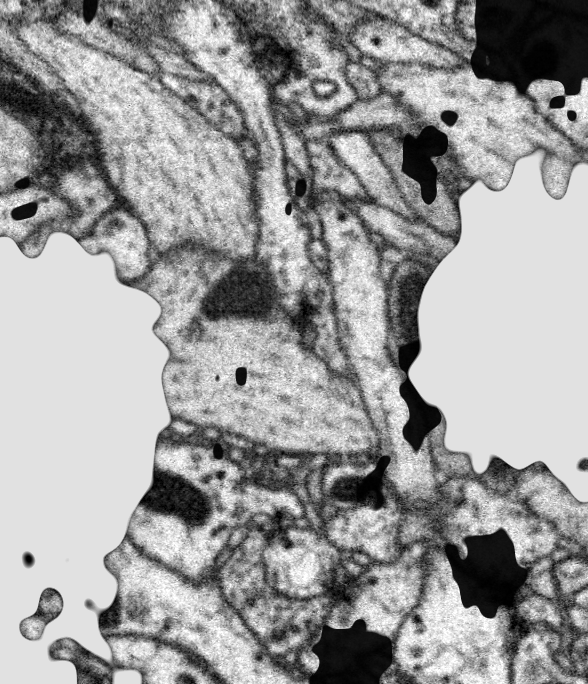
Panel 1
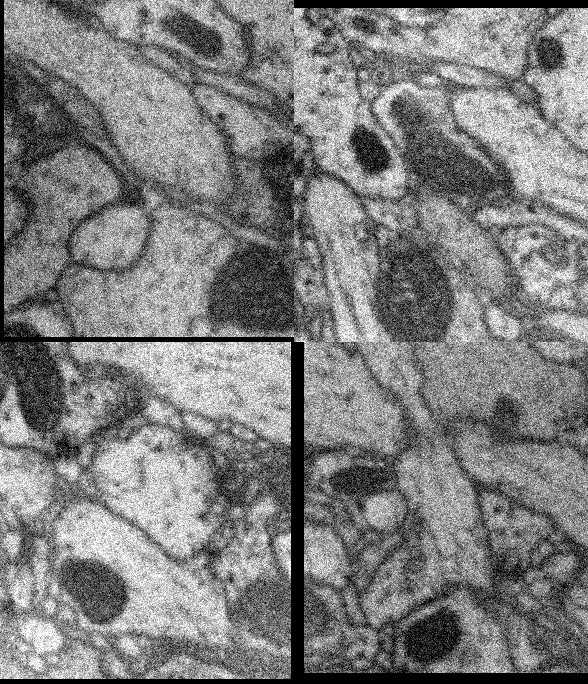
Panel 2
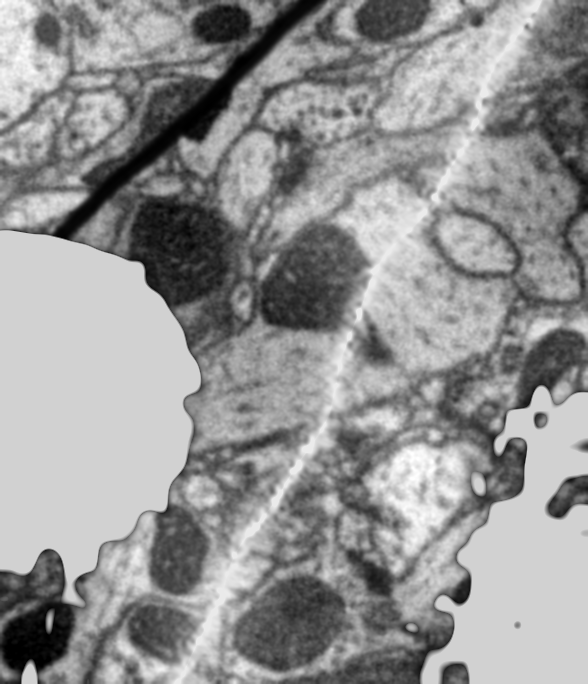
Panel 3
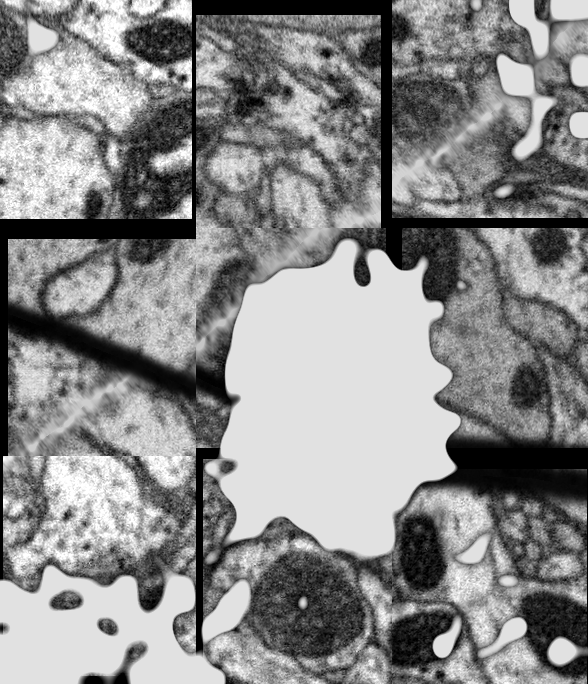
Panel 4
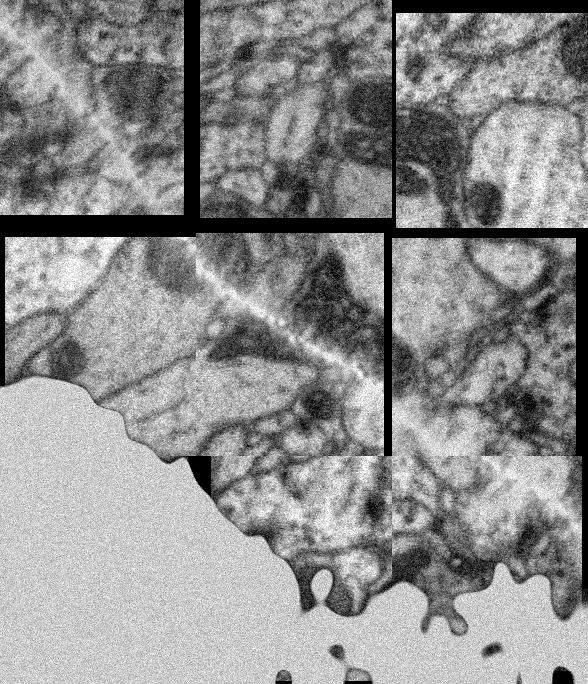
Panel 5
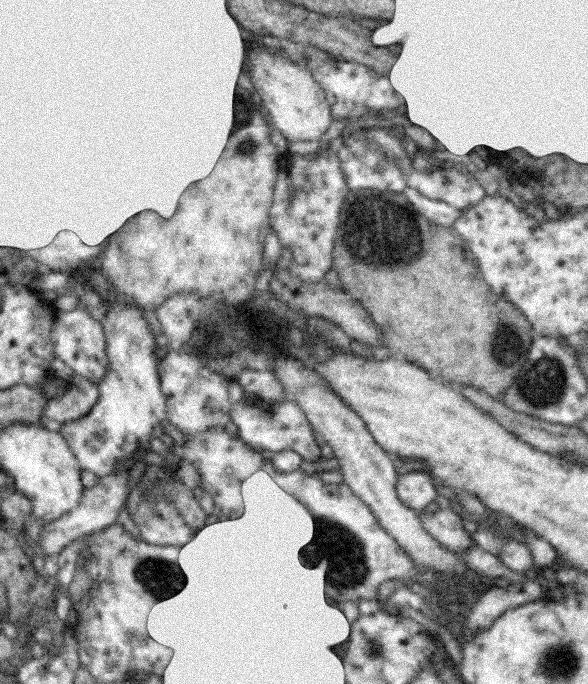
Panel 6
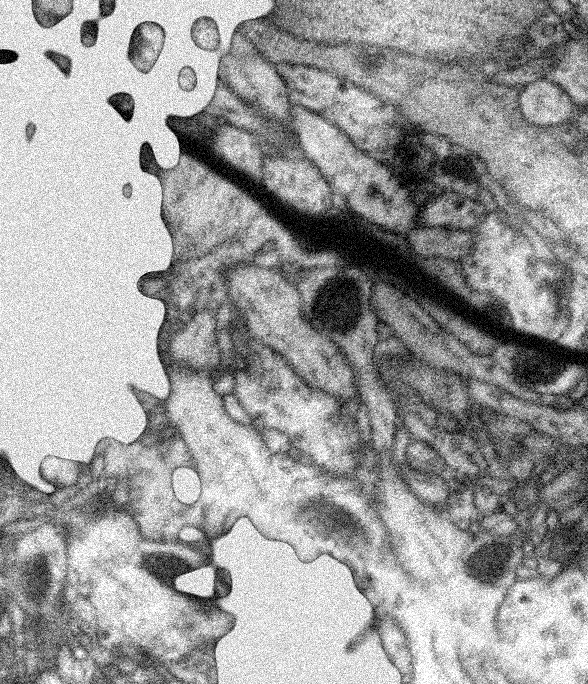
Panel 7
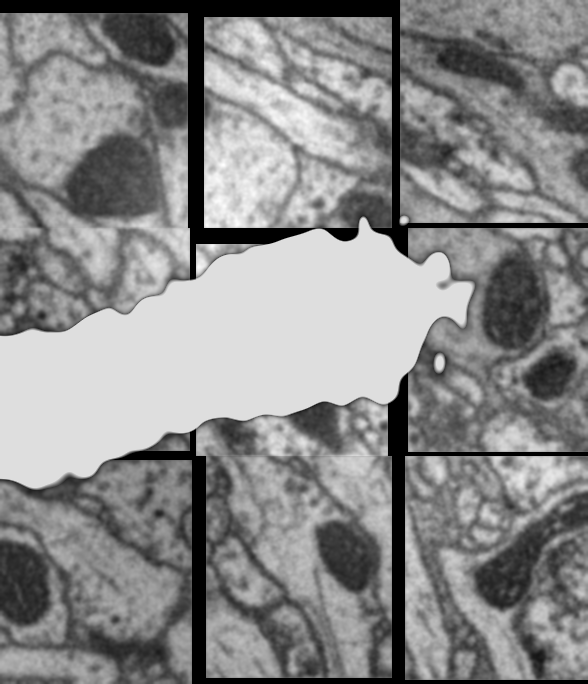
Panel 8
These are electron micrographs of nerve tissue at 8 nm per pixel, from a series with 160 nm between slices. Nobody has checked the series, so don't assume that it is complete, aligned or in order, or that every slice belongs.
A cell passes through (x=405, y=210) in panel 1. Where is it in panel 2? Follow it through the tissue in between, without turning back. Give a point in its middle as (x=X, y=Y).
(x=320, y=94)

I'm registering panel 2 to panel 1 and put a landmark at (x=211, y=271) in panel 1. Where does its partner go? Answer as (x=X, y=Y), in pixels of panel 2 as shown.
(x=214, y=265)

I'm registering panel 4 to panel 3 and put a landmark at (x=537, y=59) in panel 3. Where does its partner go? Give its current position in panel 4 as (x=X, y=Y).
(x=14, y=76)

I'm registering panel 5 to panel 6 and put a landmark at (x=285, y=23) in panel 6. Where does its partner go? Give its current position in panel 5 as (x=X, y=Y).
(x=314, y=20)

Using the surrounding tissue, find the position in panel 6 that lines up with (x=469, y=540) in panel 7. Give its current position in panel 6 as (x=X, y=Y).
(x=468, y=561)

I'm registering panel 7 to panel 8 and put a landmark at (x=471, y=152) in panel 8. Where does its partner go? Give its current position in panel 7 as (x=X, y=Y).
(x=446, y=175)

